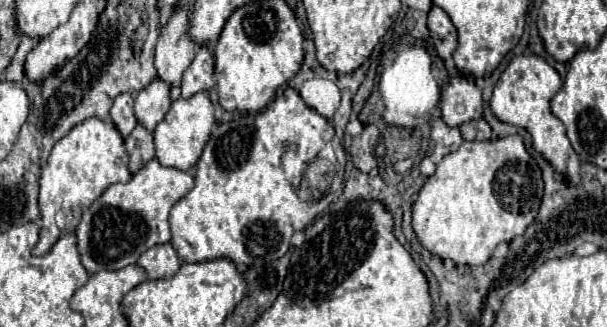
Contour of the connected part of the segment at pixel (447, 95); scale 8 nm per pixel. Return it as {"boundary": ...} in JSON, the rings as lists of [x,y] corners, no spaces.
{"boundary":[[[454,75],[450,77],[448,87],[442,91],[440,109],[442,119],[450,127],[460,127],[470,119],[480,119],[484,109],[482,91],[472,79],[464,75]]]}

